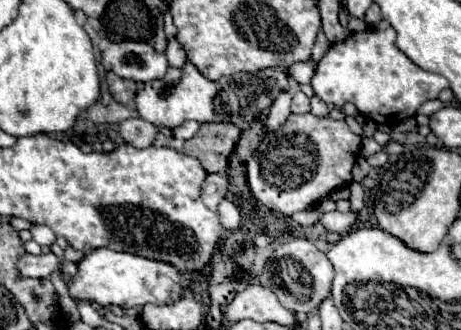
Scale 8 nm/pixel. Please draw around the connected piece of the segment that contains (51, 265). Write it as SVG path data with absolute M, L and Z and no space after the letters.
M25 253L17 261L17 273L19 273L19 277L47 279L51 275L51 271L59 269L59 263L61 263L61 259L57 259L53 253L47 253L47 255Z

